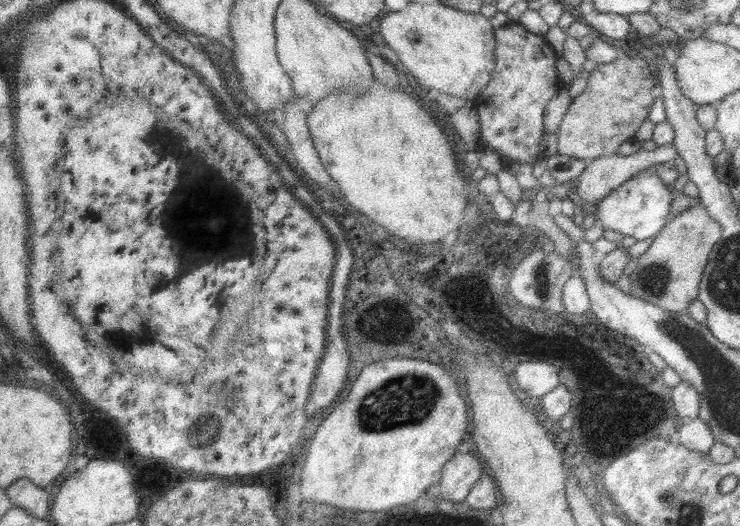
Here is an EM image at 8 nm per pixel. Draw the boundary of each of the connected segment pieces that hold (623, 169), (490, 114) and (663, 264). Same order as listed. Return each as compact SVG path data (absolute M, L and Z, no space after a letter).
M673 143L658 146L655 150L646 151L640 149L634 154L628 156L619 155L618 153L612 153L611 155L602 155L598 158L589 160L585 163L582 174L578 177L580 181L576 185L578 188L578 196L582 199L582 205L586 201L590 203L599 204L605 197L608 197L618 187L622 187L622 184L634 178L638 172L646 170L648 166L659 165L668 161L673 161L677 156L676 146Z
M511 22L508 28L495 28L496 40L495 68L489 83L473 99L480 121L480 145L485 149L494 150L498 156L518 162L533 164L541 157L542 134L544 130L544 111L546 105L554 98L562 87L556 70L556 61L560 57L547 40L526 30L522 25Z
M700 204L678 214L658 232L646 253L638 256L637 267L629 274L630 279L632 279L630 294L642 300L650 301L650 304L655 304L668 312L687 311L690 303L698 298L699 284L708 263L710 252L720 242L721 233L720 224L712 220Z

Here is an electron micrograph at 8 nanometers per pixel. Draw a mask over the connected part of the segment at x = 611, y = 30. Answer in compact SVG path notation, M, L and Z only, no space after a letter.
M591 1L580 3L580 16L586 20L588 26L596 28L600 34L612 40L628 42L634 34L627 17L598 12Z

